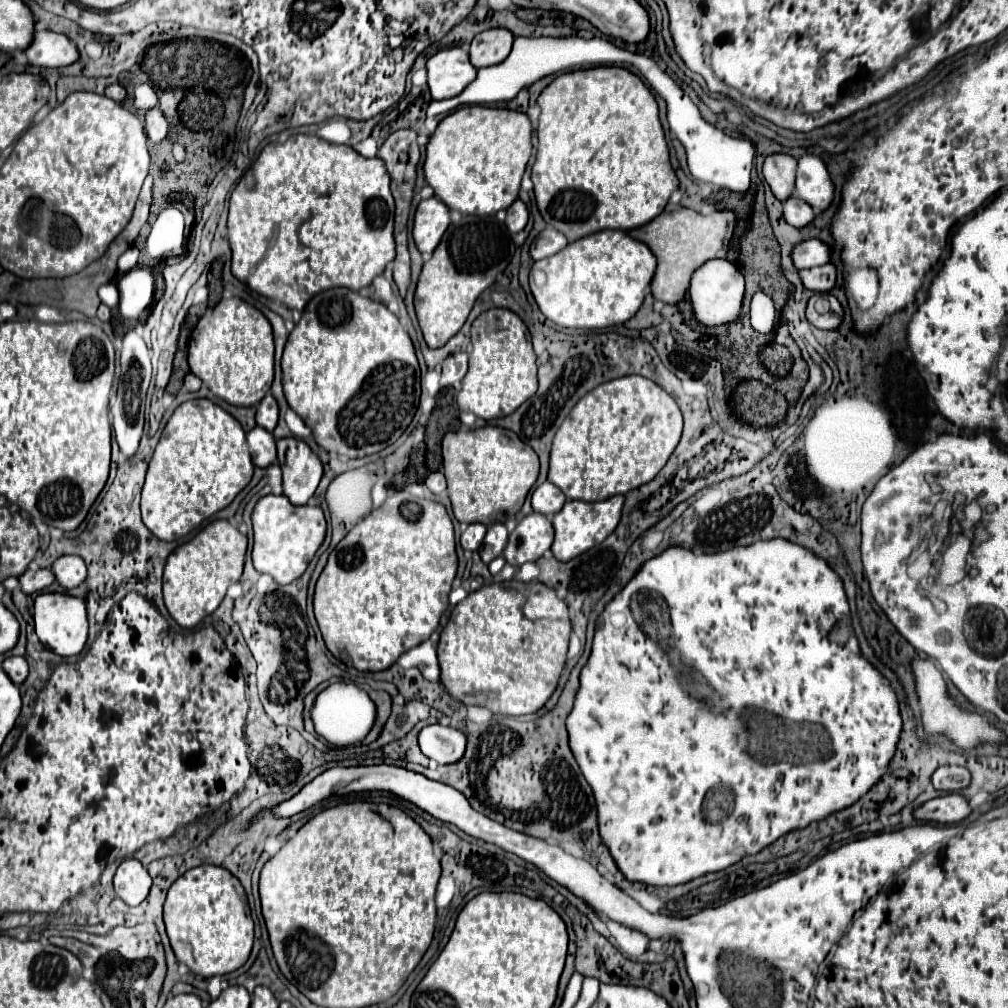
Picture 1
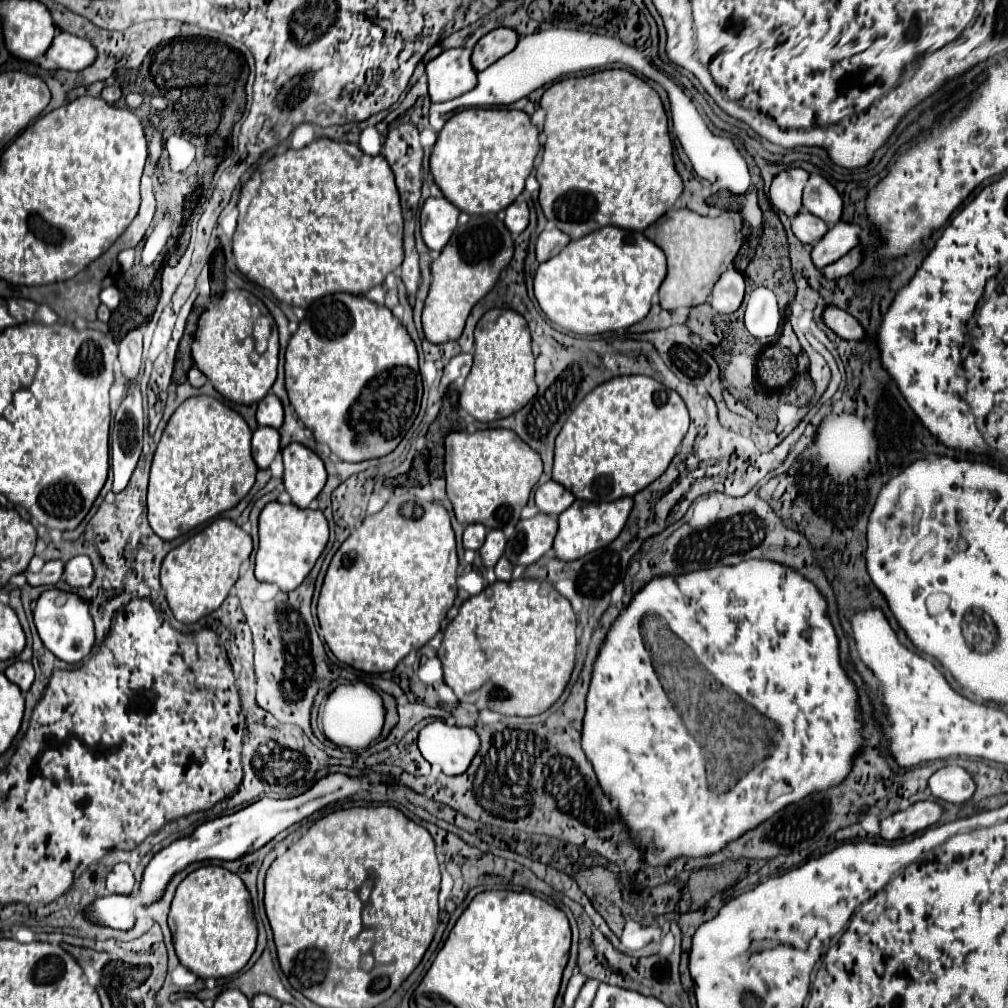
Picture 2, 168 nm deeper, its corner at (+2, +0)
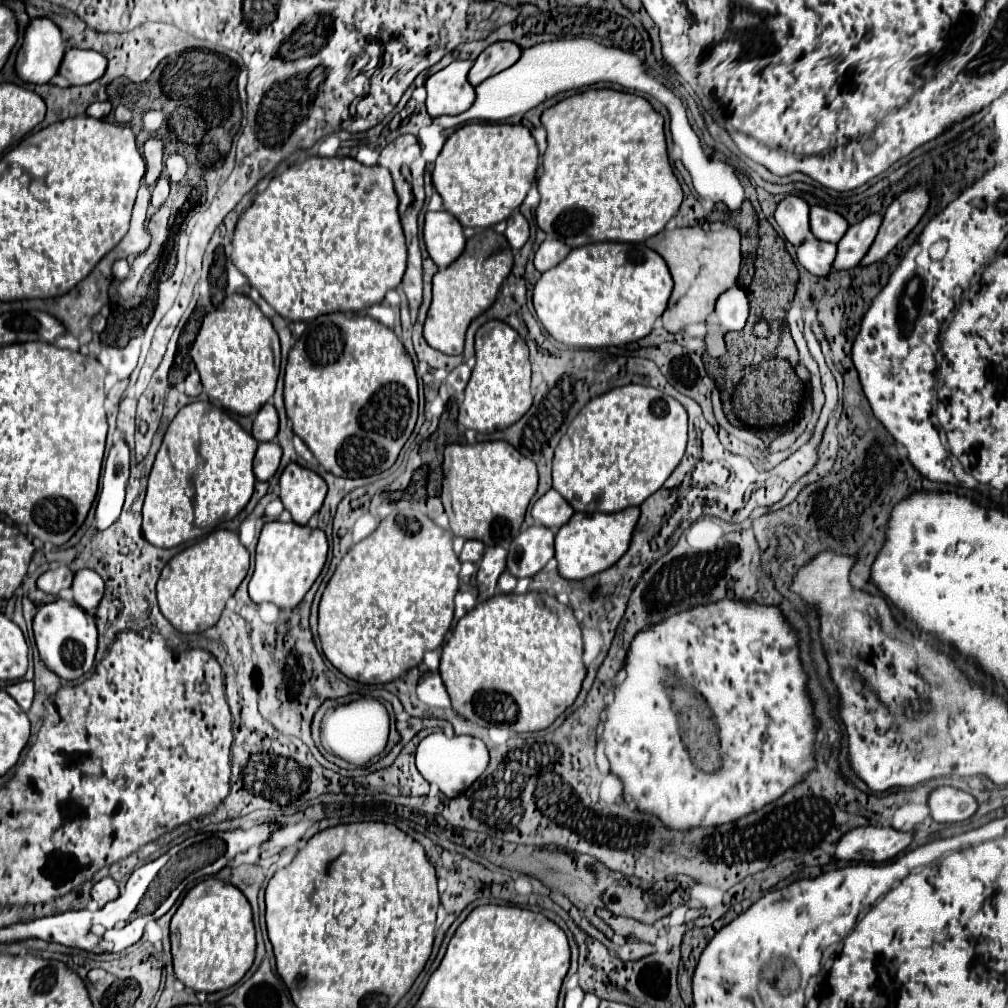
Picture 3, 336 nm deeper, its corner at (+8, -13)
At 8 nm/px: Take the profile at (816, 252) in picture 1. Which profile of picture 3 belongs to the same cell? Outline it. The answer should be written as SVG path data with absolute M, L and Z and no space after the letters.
M875 212L865 216L861 222L853 224L847 230L847 236L843 236L843 240L837 244L839 252L835 258L835 270L855 268L863 260L863 256L867 254L879 232L881 222L883 222L883 212Z

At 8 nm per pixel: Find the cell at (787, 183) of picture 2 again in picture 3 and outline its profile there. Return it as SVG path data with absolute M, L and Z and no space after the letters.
M787 196L779 202L775 220L783 230L783 236L793 244L801 246L805 240L813 238L809 228L809 204L803 198Z

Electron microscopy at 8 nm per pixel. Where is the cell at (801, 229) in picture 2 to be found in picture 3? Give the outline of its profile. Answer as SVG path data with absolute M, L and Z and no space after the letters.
M815 238L807 240L807 244L801 244L797 248L799 264L817 278L827 278L833 272L835 254L837 254L835 244L821 242L821 240L815 240Z

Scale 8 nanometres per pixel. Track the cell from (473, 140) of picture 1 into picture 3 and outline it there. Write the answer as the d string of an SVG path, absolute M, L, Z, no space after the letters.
M467 124L449 136L435 160L433 184L443 198L443 208L451 212L463 226L489 228L507 220L525 200L539 166L539 150L535 138L525 126L513 124Z

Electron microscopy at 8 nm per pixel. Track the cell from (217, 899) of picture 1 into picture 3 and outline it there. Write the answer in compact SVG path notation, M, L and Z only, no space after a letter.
M207 878L193 886L171 920L175 976L195 992L217 992L237 984L251 968L255 948L253 914L245 894L217 878Z

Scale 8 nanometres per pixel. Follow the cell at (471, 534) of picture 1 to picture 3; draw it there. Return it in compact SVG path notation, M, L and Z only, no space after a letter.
M467 540L465 546L463 546L463 552L459 554L459 560L461 562L479 562L481 556L485 552L485 544L479 542L479 540Z

